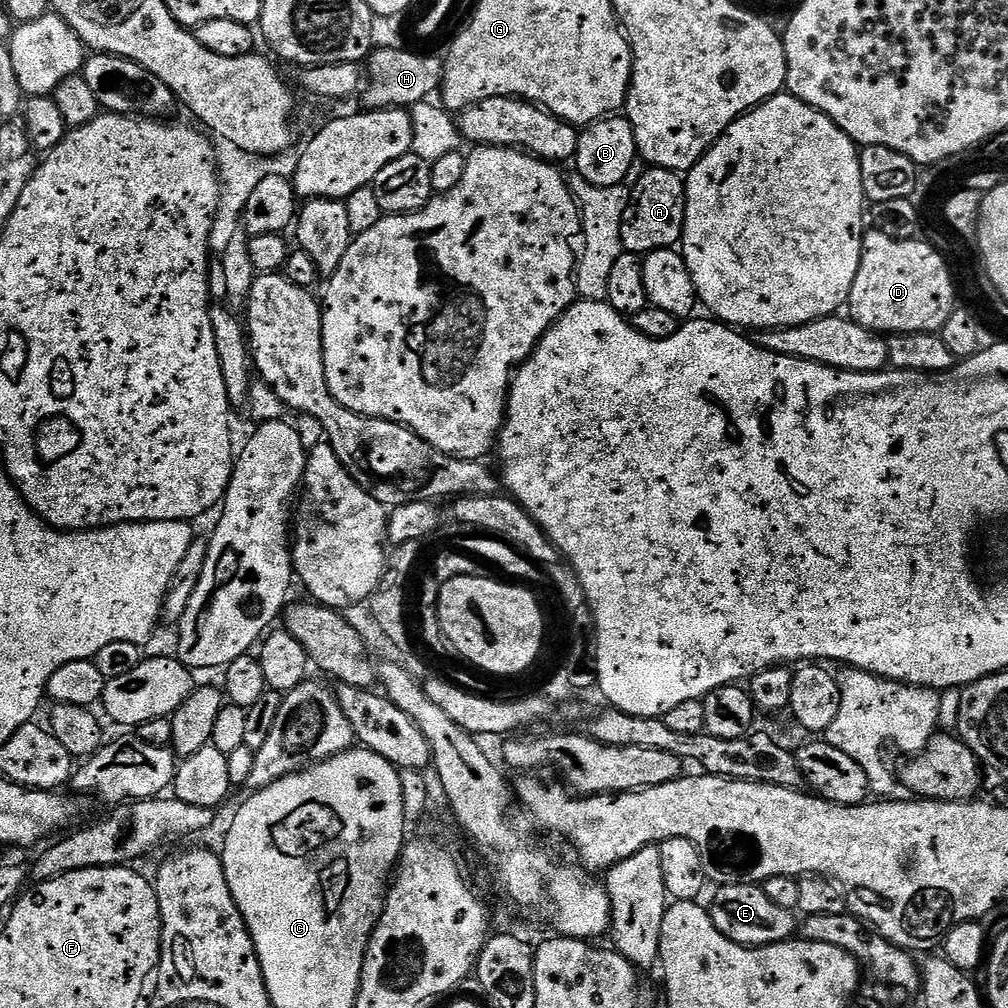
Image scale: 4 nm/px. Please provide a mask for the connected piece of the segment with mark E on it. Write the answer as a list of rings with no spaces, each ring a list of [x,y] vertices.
[[[722,884],[715,889],[716,893],[712,896],[712,904],[710,903],[710,911],[714,926],[726,938],[730,938],[730,942],[740,944],[744,948],[761,948],[767,944],[781,944],[784,940],[791,940],[798,932],[798,916],[796,912],[790,910],[782,910],[782,906],[770,902],[770,898],[766,898],[763,887],[759,884]]]

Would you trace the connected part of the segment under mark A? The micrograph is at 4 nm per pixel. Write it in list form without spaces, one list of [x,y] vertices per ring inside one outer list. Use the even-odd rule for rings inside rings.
[[[649,167],[640,177],[635,177],[636,184],[631,185],[632,197],[626,206],[626,214],[622,218],[622,246],[626,252],[647,254],[663,248],[676,248],[684,236],[684,219],[686,218],[686,190],[684,180],[677,173],[665,168]]]

